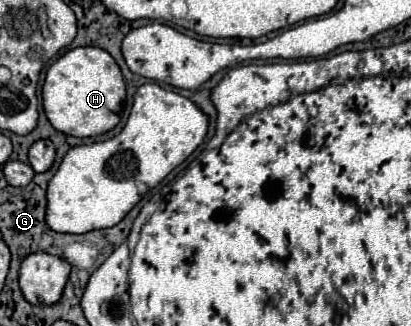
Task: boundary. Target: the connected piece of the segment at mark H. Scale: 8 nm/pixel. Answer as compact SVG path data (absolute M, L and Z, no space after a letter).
M77 47L61 55L49 69L43 83L43 109L49 123L73 137L95 137L119 123L125 101L125 81L113 57L99 47Z

